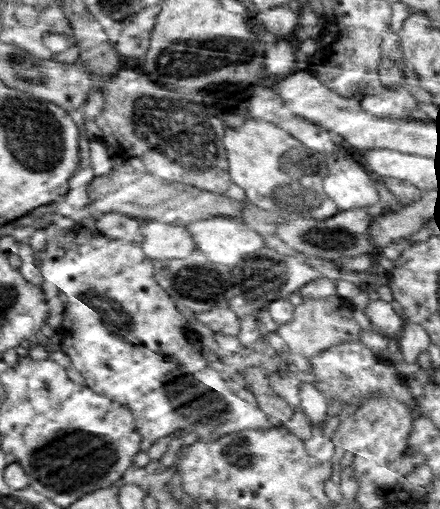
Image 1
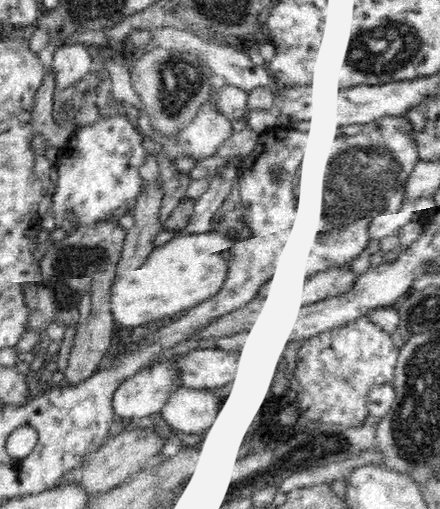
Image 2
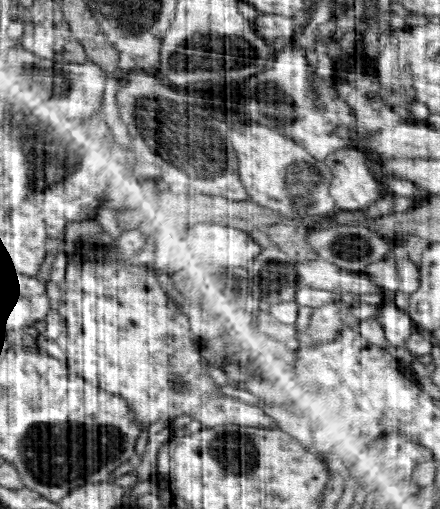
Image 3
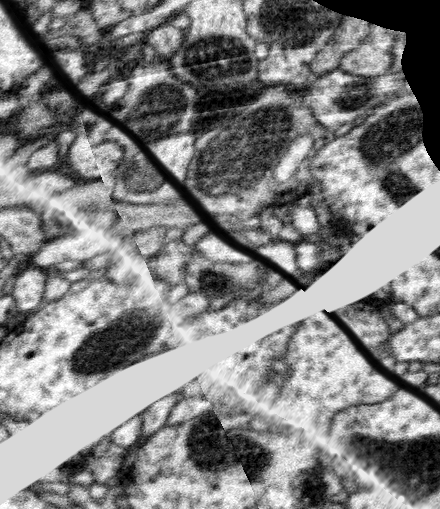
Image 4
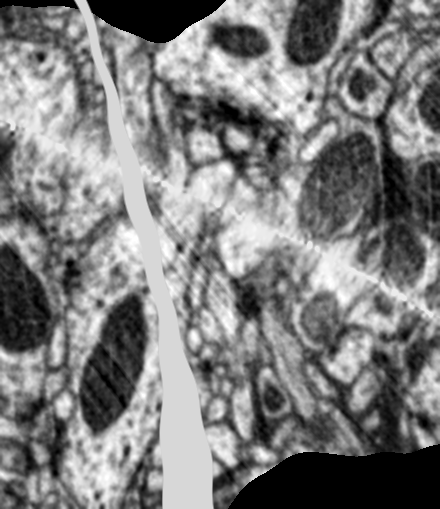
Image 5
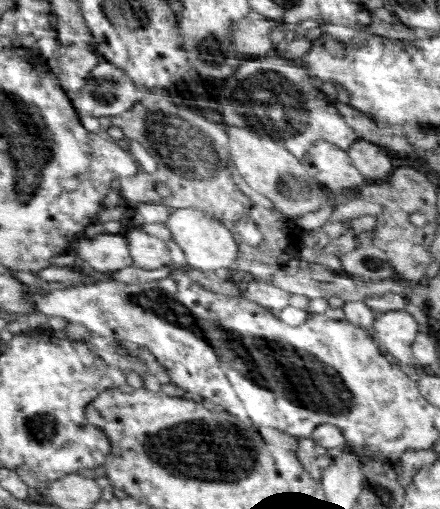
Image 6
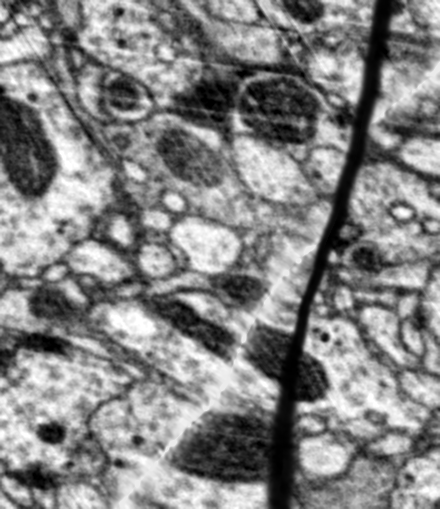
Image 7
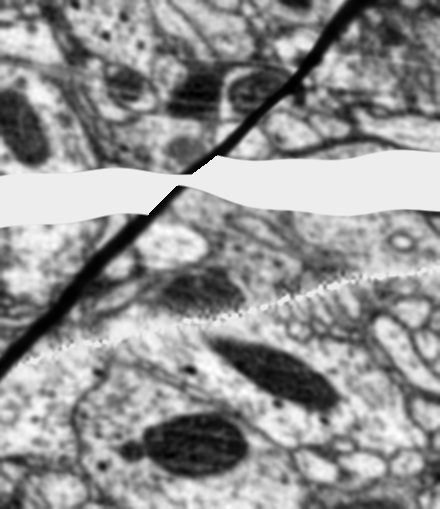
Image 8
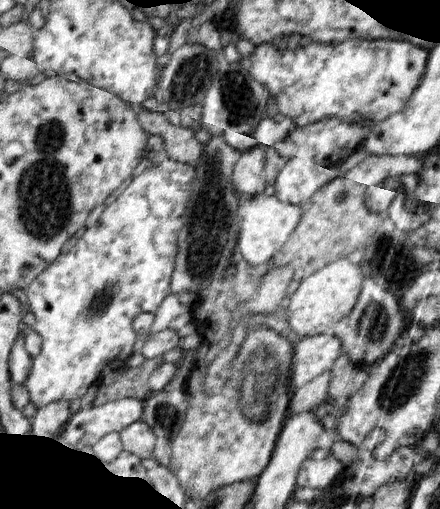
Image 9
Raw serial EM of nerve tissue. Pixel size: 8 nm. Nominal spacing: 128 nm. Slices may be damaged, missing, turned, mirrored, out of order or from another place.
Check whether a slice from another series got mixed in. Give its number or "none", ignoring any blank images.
2

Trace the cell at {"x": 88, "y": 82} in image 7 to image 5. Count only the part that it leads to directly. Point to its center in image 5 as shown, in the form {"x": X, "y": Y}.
{"x": 389, "y": 55}

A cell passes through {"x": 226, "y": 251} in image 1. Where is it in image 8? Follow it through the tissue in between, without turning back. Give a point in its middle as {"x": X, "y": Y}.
{"x": 165, "y": 242}

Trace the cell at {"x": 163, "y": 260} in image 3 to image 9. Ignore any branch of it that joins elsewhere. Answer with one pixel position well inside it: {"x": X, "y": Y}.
{"x": 248, "y": 177}

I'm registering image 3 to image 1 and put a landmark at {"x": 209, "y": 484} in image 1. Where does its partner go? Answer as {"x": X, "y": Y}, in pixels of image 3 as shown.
{"x": 201, "y": 481}

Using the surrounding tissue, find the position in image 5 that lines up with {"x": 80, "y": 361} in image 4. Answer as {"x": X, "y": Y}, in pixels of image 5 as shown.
{"x": 100, "y": 417}

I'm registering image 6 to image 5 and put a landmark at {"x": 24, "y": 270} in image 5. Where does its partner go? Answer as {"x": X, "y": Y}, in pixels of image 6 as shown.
{"x": 185, "y": 434}

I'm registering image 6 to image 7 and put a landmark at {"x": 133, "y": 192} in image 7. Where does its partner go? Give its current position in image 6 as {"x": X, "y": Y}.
{"x": 125, "y": 184}

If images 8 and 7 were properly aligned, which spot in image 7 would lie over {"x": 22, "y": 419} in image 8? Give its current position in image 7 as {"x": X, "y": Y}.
{"x": 36, "y": 429}

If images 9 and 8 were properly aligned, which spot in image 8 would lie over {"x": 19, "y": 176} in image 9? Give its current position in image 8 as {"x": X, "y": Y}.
{"x": 178, "y": 472}

